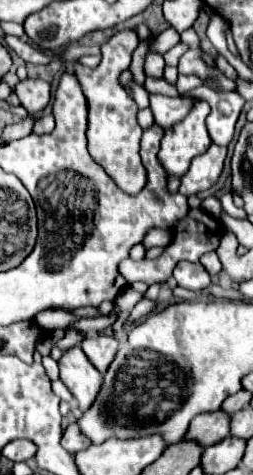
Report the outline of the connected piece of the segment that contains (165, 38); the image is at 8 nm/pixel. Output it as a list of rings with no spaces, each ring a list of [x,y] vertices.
[[[169,27],[169,29],[165,29],[165,31],[151,43],[151,51],[157,51],[157,53],[163,55],[163,53],[169,51],[171,47],[175,47],[179,41],[181,41],[179,33],[177,33],[173,27]]]

